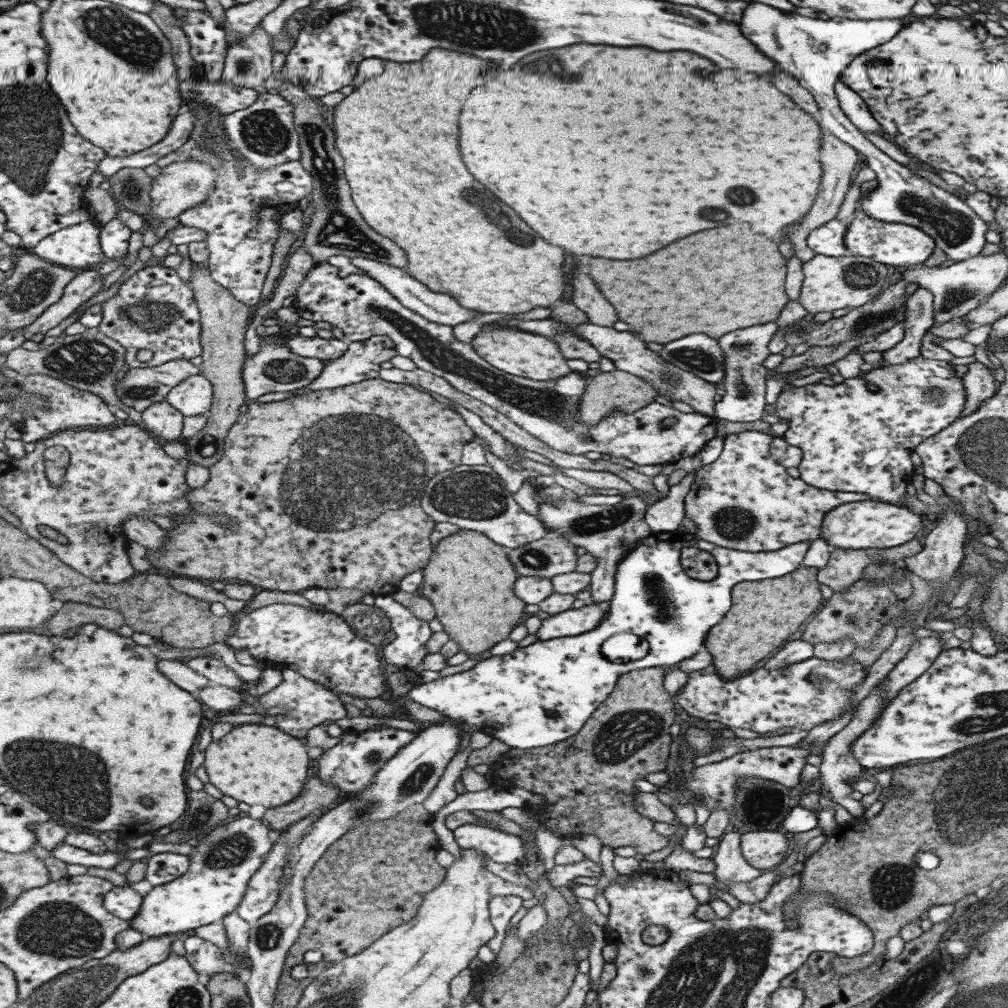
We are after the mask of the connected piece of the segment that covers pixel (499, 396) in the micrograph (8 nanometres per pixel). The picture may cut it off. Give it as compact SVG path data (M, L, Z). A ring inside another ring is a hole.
M326 261L314 263L307 270L307 275L299 284L293 298L295 298L294 309L299 317L303 318L303 320L311 320L314 323L328 322L330 325L336 326L343 333L346 343L366 340L371 336L389 337L395 344L396 354L408 358L417 369L433 374L438 378L443 378L455 390L497 410L532 437L539 439L542 443L559 452L574 455L583 455L585 452L599 452L599 454L609 454L614 461L630 460L638 466L645 466L646 464L672 465L681 458L689 458L689 456L699 453L705 443L715 436L718 421L716 417L710 418L697 413L683 414L683 412L678 412L675 408L663 406L663 404L657 404L657 402L651 402L632 414L612 413L597 422L597 424L593 424L593 426L577 422L576 407L590 374L579 374L571 371L569 375L563 376L561 379L547 381L535 381L506 374L482 360L473 351L471 345L462 344L452 338L450 326L429 322L429 320L425 320L425 318L421 318L421 316L409 310L409 308L405 308L377 280L373 280L367 275L361 275L361 273L347 274L341 278L337 267L329 265ZM667 417L673 417L677 421L671 426L664 427L661 425L661 421Z

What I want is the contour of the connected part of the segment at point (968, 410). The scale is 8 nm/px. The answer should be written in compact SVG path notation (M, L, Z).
M979 362L967 365L967 372L962 377L965 388L964 406L957 419L972 414L985 400L995 394L997 383L993 374Z

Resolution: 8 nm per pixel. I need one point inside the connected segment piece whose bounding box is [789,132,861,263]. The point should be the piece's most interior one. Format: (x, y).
(839, 161)

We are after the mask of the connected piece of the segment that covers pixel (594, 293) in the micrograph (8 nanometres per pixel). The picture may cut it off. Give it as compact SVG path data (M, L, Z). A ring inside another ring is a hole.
M575 272L571 278L571 286L573 292L568 301L586 314L589 323L611 327L613 322L617 322L613 306L601 296L591 278L581 272Z

